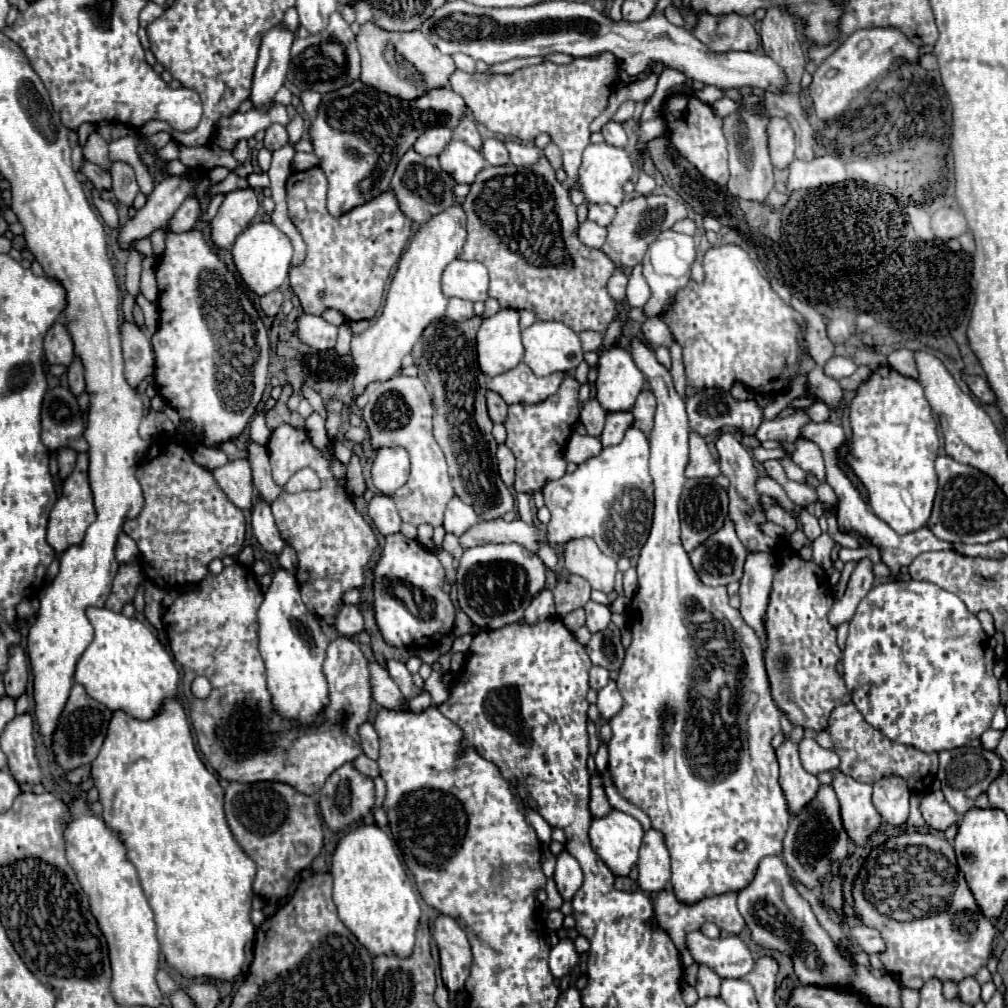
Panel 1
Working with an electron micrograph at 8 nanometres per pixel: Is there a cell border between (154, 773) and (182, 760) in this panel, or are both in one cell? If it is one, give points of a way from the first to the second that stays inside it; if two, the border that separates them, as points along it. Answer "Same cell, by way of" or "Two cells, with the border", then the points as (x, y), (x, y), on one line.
Same cell, by way of (175, 758)

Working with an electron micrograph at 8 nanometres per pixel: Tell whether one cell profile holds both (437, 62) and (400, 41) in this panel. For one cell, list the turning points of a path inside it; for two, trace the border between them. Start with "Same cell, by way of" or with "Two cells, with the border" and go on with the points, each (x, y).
Same cell, by way of (418, 60)

